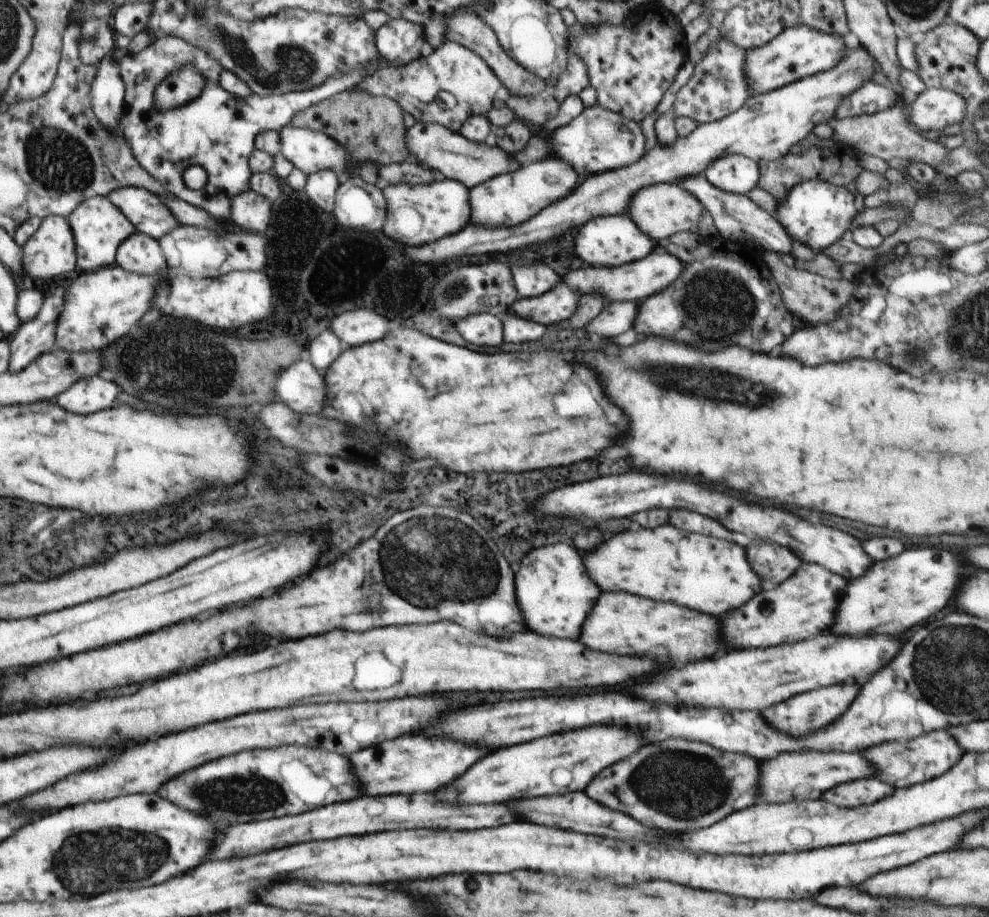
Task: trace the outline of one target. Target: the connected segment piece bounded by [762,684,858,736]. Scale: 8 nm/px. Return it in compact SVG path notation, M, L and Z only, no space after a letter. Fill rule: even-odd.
M836 684L830 688L818 688L818 690L804 692L782 704L774 704L774 706L766 708L762 714L764 714L766 722L772 724L772 728L778 728L780 732L786 732L790 736L798 736L798 726L800 726L800 734L806 734L806 732L816 732L840 718L856 696L858 696L858 684L850 684L850 686Z

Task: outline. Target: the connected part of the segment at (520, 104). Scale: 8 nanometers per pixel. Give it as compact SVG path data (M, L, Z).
M546 89L540 96L520 97L510 94L506 101L516 118L532 122L532 126L543 126L559 113L560 103L553 97L553 92Z

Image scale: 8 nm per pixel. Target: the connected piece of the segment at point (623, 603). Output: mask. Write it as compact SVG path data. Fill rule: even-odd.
M602 592L582 626L580 640L592 650L628 656L642 656L644 652L644 656L654 656L664 662L670 660L672 666L684 666L686 662L710 658L722 646L716 618L678 604L654 602L626 592Z

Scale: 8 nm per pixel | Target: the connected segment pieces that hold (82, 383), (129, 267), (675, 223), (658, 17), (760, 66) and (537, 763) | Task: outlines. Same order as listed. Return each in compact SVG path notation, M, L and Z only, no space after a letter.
M96 375L75 382L54 400L68 412L90 414L104 408L112 408L118 394L120 394L120 388L115 382L104 380Z
M134 232L117 252L116 264L126 272L139 275L160 275L168 270L168 261L160 242L146 233Z
M678 182L653 184L642 188L642 192L636 194L636 200L632 196L627 214L630 214L638 228L652 240L664 240L676 232L697 232L702 202L683 189Z
M660 3L644 4L627 16L621 25L582 27L577 22L576 27L570 30L568 44L569 54L580 55L588 67L589 86L595 88L598 104L637 123L641 123L660 104L662 96L674 82L689 52L684 28L677 15Z
M800 25L783 30L764 46L745 51L744 72L750 96L763 95L785 87L801 78L834 68L848 51L844 39L809 26Z
M594 726L546 736L528 744L518 744L514 748L502 748L486 754L486 758L478 760L456 782L438 792L438 798L468 804L504 804L514 798L552 796L578 790L582 792L600 770L622 758L628 758L646 744L646 738L640 738L638 734L620 726Z

